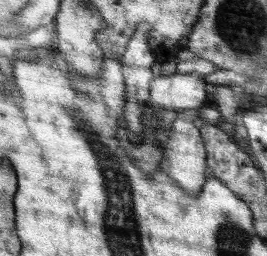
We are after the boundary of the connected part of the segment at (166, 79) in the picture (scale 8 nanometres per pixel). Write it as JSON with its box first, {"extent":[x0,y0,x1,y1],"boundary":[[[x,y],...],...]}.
{"extent":[152,72,206,110],"boundary":[[[197,72],[193,74],[158,75],[152,82],[152,106],[169,110],[195,110],[204,105],[206,82]]]}

